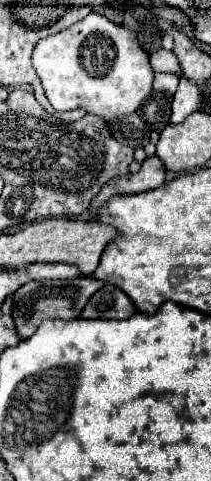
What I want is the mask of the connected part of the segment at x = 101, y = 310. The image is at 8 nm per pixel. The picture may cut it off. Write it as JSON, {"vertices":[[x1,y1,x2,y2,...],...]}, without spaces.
{"vertices":[[103,286,83,308,81,318,105,318,105,320,125,320,137,312,129,296,117,286]]}

